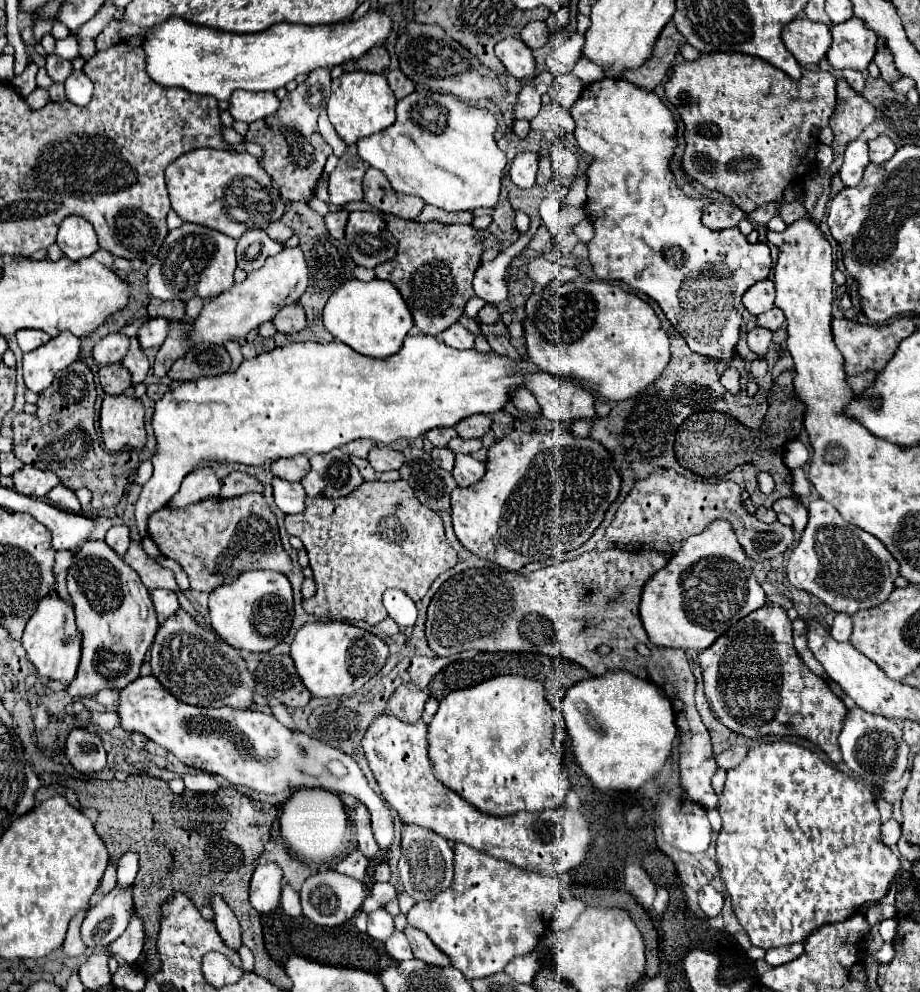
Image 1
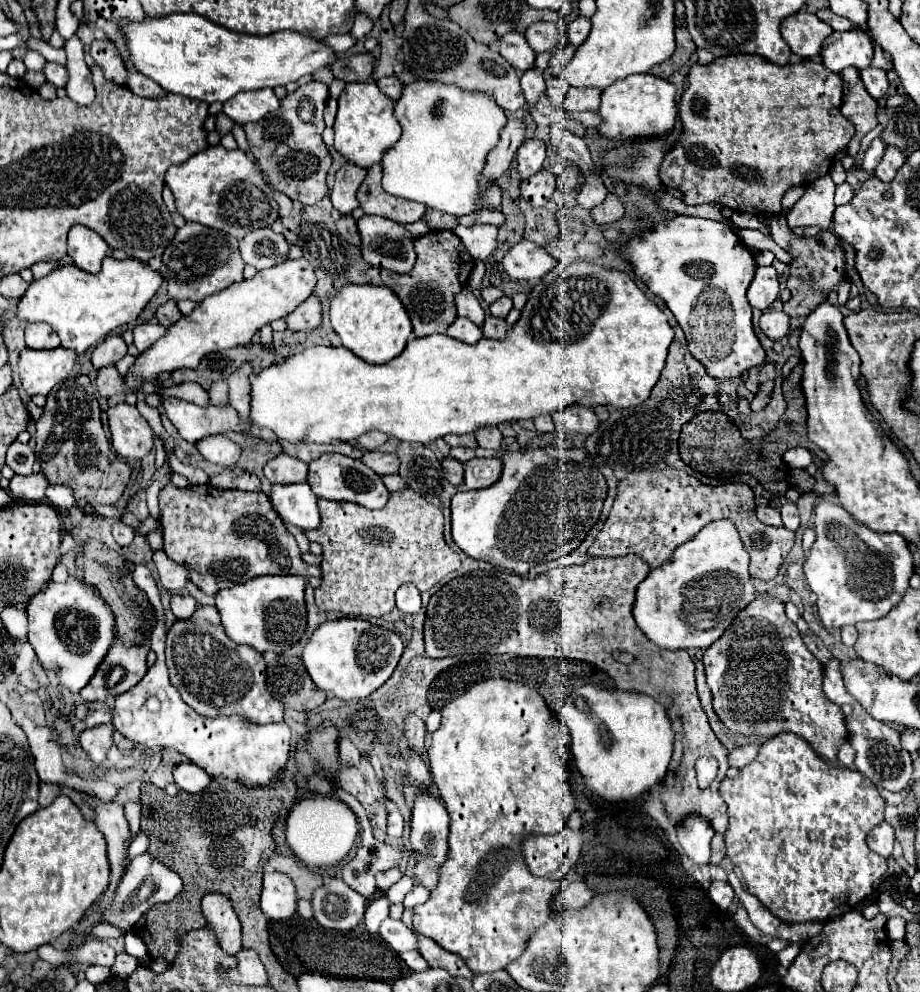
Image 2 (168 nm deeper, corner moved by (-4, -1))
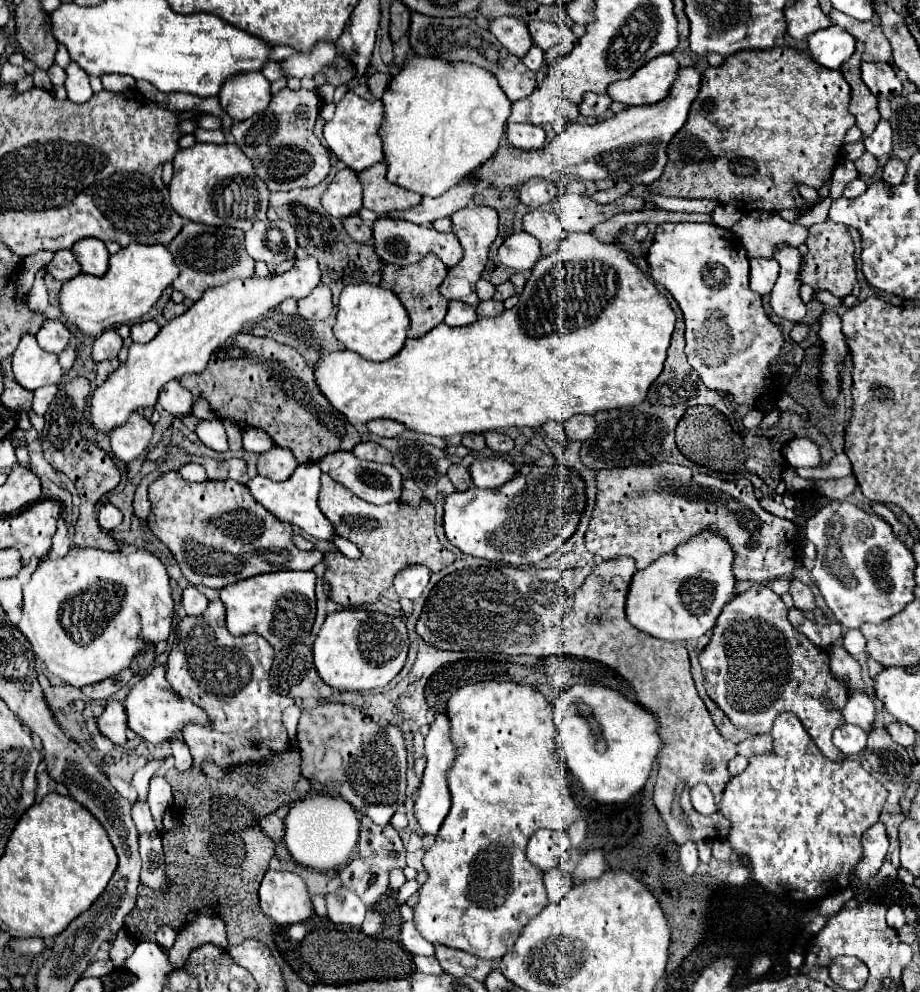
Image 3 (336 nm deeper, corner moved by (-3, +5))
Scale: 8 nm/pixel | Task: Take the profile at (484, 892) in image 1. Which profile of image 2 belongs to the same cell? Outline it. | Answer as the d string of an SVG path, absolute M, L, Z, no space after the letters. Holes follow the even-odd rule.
M487 679L483 683L477 683L469 691L465 691L463 695L459 695L457 699L447 703L441 709L441 713L443 713L443 721L441 721L441 727L431 735L431 743L429 743L427 755L431 759L433 781L435 781L435 785L439 789L439 795L441 795L445 807L449 811L449 817L451 817L449 859L445 859L445 867L441 867L441 875L439 875L439 881L437 881L435 889L431 891L431 897L423 905L415 907L413 929L419 935L431 937L443 949L463 957L467 967L475 975L477 973L493 973L493 971L505 969L513 959L517 959L525 951L527 941L533 937L533 933L541 925L545 925L549 921L549 917L551 917L551 903L553 903L553 897L559 891L559 881L555 881L555 879L539 879L539 877L531 875L531 871L527 869L525 859L523 859L521 843L523 843L523 839L527 839L527 835L539 835L539 833L553 835L553 833L557 833L557 831L567 827L569 815L575 811L575 799L573 799L573 793L571 793L570 785L567 783L569 776L566 765L569 757L569 747L565 745L561 735L555 735L555 731L553 731L553 715L547 709L543 697L537 691L533 691L533 689L529 689L529 687L521 685L521 683L509 681L509 679Z

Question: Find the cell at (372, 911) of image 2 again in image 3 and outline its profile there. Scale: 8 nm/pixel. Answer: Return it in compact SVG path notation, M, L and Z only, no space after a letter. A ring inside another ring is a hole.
M406 881L406 883L398 889L398 893L396 893L396 905L404 905L406 899L408 899L410 895L414 895L418 889L420 889L420 885L418 885L416 881Z

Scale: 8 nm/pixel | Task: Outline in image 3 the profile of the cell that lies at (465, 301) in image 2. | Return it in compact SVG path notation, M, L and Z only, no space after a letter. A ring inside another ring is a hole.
M470 205L468 209L460 209L456 211L452 217L454 223L454 235L460 239L462 249L464 249L464 257L460 259L458 265L452 267L448 271L448 277L444 279L444 283L440 285L440 291L446 293L446 299L458 299L472 307L480 303L475 291L475 284L480 279L480 273L488 261L488 249L492 245L492 241L498 235L498 213L492 207L486 205Z

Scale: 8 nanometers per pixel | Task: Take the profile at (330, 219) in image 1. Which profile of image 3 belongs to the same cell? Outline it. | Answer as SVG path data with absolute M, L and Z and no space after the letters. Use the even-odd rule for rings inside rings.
M352 215L352 217L344 217L342 219L342 225L346 229L346 233L358 241L358 243L364 243L364 241L370 241L372 239L372 227L368 223L364 223L358 215Z

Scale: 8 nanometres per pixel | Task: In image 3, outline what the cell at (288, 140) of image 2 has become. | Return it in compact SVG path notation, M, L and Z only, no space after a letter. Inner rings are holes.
M282 89L278 91L266 111L246 121L232 125L236 145L252 161L256 175L268 185L270 191L292 191L320 185L330 173L330 155L314 135L314 123L320 113L322 101L310 89Z

